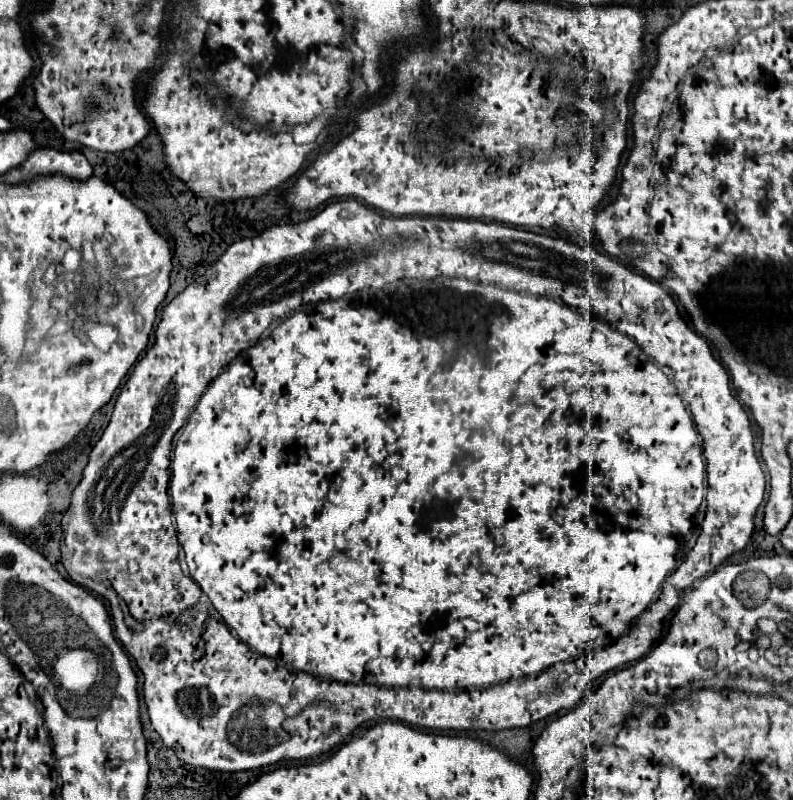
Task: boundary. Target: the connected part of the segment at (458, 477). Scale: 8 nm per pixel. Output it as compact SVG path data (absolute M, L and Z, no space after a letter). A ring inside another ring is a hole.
M348 198L348 200L336 200L336 202L330 202L330 204L328 204L328 206L326 206L326 208L324 208L324 210L322 210L322 212L318 212L318 214L316 214L316 216L312 216L312 218L308 218L308 220L304 220L304 222L298 222L298 224L284 224L284 226L272 226L272 228L268 228L268 230L264 230L264 232L262 232L262 234L258 234L258 236L256 236L256 238L244 238L244 240L238 240L238 242L234 242L234 244L232 244L232 246L230 246L230 248L228 248L228 250L226 250L226 252L224 252L224 254L222 254L222 256L220 256L220 258L218 258L218 260L216 260L216 262L214 262L214 264L212 264L212 266L210 266L210 268L208 268L208 270L206 270L206 274L204 274L204 276L200 276L200 278L198 278L198 280L196 280L196 282L192 282L192 284L190 284L190 286L188 286L188 288L186 288L186 290L184 290L184 292L180 292L180 294L178 294L178 296L176 296L176 298L174 298L174 300L172 300L172 302L170 302L170 304L168 304L168 306L166 306L166 308L164 308L164 312L162 312L162 320L160 320L160 324L158 324L158 328L156 328L156 340L154 340L154 346L152 346L152 348L150 348L150 350L148 350L148 352L146 352L146 356L144 356L144 358L142 358L142 360L140 360L140 362L138 362L138 366L136 366L136 368L134 368L134 372L132 372L132 376L130 376L130 378L128 378L128 382L126 382L126 384L124 384L124 388L122 388L122 390L120 390L120 396L118 396L118 398L116 398L116 404L114 404L114 412L112 412L112 418L110 418L110 424L108 424L108 426L106 426L106 430L104 430L104 434L102 434L102 438L100 438L100 440L98 440L98 444L96 444L96 446L94 446L94 448L92 448L92 452L90 452L90 460L88 460L88 464L86 464L86 468L84 468L84 472L82 472L82 480L80 480L80 484L78 484L78 486L76 486L76 488L74 488L74 492L72 492L72 500L70 500L70 506L68 506L68 510L66 510L66 514L64 514L64 518L62 518L62 558L60 558L60 562L62 562L62 566L64 566L64 568L66 568L66 572L68 572L68 576L70 576L70 580L72 580L72 582L76 582L76 584L78 584L78 586L82 586L82 588L86 588L86 586L88 586L88 590L90 590L90 592L98 592L98 596L104 596L104 598L106 598L106 600L108 600L108 602L110 602L110 612L112 612L112 620L114 620L114 628L116 628L116 636L118 636L118 640L120 640L120 642L122 642L122 646L124 646L124 648L126 648L126 652L128 652L128 654L130 654L130 656L132 656L132 658L134 658L134 660L136 660L136 664L138 664L138 668L140 668L140 670L142 670L142 674L144 674L144 688L142 688L142 690L144 690L144 702L146 702L146 708L148 708L148 716L150 716L150 720L152 720L152 726L154 726L154 730L156 730L156 732L158 732L158 734L160 734L160 738L162 738L162 742L164 742L164 746L168 746L168 748L172 748L172 750L174 750L174 752L176 752L176 756L178 756L178 758L180 758L180 760L182 760L182 762L186 762L186 764L190 764L190 766L196 766L196 768L206 768L206 770L216 770L216 772L238 772L238 770L256 770L256 768L260 768L260 766L270 766L270 764L276 764L276 762L280 762L280 760L306 760L306 758L314 758L314 756L320 756L320 754L324 754L324 752L328 752L328 750L332 750L332 748L334 748L334 746L336 746L336 744L342 744L342 742L346 742L346 738L348 738L348 736L350 736L350 734L352 734L352 732L354 732L354 730L356 730L356 728L358 728L358 726L360 726L360 724L362 724L362 722L366 722L366 720L380 720L380 718L382 718L382 720L400 720L400 722L406 722L406 724L412 724L412 726L420 726L420 728L428 728L428 730L506 730L506 728L522 728L522 726L530 726L530 724L532 724L532 722L538 722L538 720L542 720L542 718L546 718L546 716L550 716L550 714L554 714L554 712L558 712L558 710L562 710L562 708L574 708L574 706L576 706L576 704L578 704L578 702L580 702L580 700L582 700L582 692L584 692L584 688L586 688L586 684L590 684L590 682L594 682L594 680L598 680L598 678L602 678L602 676L604 676L604 674L606 674L606 672L610 672L610 670L616 670L616 668L620 668L620 666L624 666L624 664L626 664L626 662L634 662L634 660L638 660L638 658L642 658L642 656L644 656L644 654L646 654L646 652L648 652L648 650L650 650L650 648L652 648L652 644L654 644L654 642L656 642L656 640L658 640L658 636L660 636L660 632L662 632L662 628L664 628L664 624L662 624L662 622L664 622L664 620L666 620L666 618L668 618L668 616L670 616L670 612L672 612L672 610L674 610L674 606L676 606L676 602L678 602L678 592L680 592L680 590L682 590L682 588L686 588L686 586L690 586L690 584L692 584L692 582L694 582L694 580L698 580L698 578L702 578L702 576L704 576L704 574L708 574L708 572L712 572L712 570L714 570L714 568L716 568L716 566L720 566L720 564L722 564L722 562L724 562L724 560L726 560L726 558L728 558L728 556L732 556L732 554L734 554L734 552L738 552L738 550L742 550L742 548L744 548L744 546L746 546L746 542L748 542L748 540L750 540L750 536L752 536L752 530L754 530L754 514L756 514L756 508L758 508L758 506L760 506L760 502L762 502L762 498L764 498L764 484L766 484L766 480L764 480L764 472L762 472L762 470L760 470L760 462L758 462L758 460L756 460L756 454L754 454L754 438L752 438L752 430L750 430L750 420L748 420L748 416L746 416L746 412L744 412L744 408L742 408L742 404L740 404L740 402L738 402L738 400L736 400L736 398L734 398L734 396L732 396L732 392L730 392L730 386L728 386L728 374L726 374L726 370L724 370L724 366L722 366L722 364L720 364L720 362L718 362L718 360L716 360L716 358L714 358L714 354L712 354L712 350L710 350L710 346L708 346L708 342L706 342L706 340L704 340L704 338L702 338L702 336L698 336L698 334L696 334L696 332L694 332L694 330L690 330L690 328L688 328L688 326L686 326L686 322L684 322L684 318L682 318L682 316L680 316L680 312L678 312L678 308L676 308L676 304L674 304L674 300L672 300L672 296L670 296L670 294L668 294L668 292L666 292L666 290L664 290L664 288L662 288L662 286L660 286L660 284L658 284L658 282L654 282L654 280L650 280L650 278L646 278L646 276L642 276L642 274L638 274L638 272L634 272L634 270L630 270L630 268L626 268L626 266L624 266L624 264L620 264L620 262L616 262L616 260L612 260L612 258L608 258L608 256L604 256L604 254L600 254L600 252L596 252L596 250L592 250L592 248L582 248L582 246L578 246L578 244L572 244L572 242L566 242L566 240L560 240L560 238L550 238L550 236L542 236L542 234L534 234L534 232L528 232L528 230L520 230L520 228L510 228L510 226L502 226L502 224L496 224L496 222L484 222L484 221L482 221L482 220L462 220L462 218L440 218L440 216L432 216L432 218L428 218L428 216L406 216L406 218L402 218L402 224L398 224L398 218L392 218L392 216L386 216L386 214L382 214L382 212L376 212L376 210L374 210L374 208L368 208L368 206L366 206L366 204L362 204L362 202L358 202L358 200L354 200L354 198ZM266 328L268 328L268 332L262 332L262 336L260 336L260 338L258 338L258 342L256 342L256 344L254 344L254 334L256 334L256 332L260 332L260 330L266 330ZM180 428L182 428L182 434L180 434L180 438L178 438L178 444L176 444L176 448L174 448L174 458L172 458L172 456L171 456L171 452L172 452L172 449L173 449L173 446L172 446L172 438L174 438L174 434L176 434L176 432L178 432L178 430L180 430ZM702 500L703 500L703 501L704 501L704 500L706 500L706 504L705 504L705 505L706 505L706 509L705 509L705 510L704 510L704 511L703 511L703 512L702 512L702 511L700 511L700 506L702 506L702 502L703 502L703 501L702 501ZM696 532L700 532L700 536L698 536L698 540L696 540L696 544L694 544L694 548L692 548L692 550L690 550L690 552L688 552L688 554L686 554L686 556L684 556L684 548L686 548L686 546L688 546L688 542L690 542L690 540L692 540L692 536L694 536L694 534L696 534ZM180 546L182 546L182 548L184 548L184 552L186 552L186 562L188 562L188 566L190 566L190 576L192 576L192 579L191 579L191 578L189 578L189 577L187 577L187 576L186 576L186 575L185 575L185 574L184 574L184 572L183 572L183 571L182 571L182 569L181 569L181 566L180 566L180 563L179 563L179 561L178 561L178 553L179 553L179 547L180 547ZM202 592L204 592L204 594L206 594L206 596L208 596L208 598L210 598L210 604L212 604L212 606L214 606L214 608L216 608L216 612L218 612L218 614L220 614L220 616L222 616L222 620L224 620L224 622L226 622L226 624L224 624L224 622L222 622L222 620L216 620L216 612L214 612L214 610L212 610L212 608L210 608L210 606L206 606L206 608L204 608L204 609L202 609L202 610L196 610L196 608L192 608L192 607L193 607L193 606L195 606L195 605L198 605L198 602L199 602L199 599L200 599L200 597L201 597L201 595L202 595ZM450 688L472 688L472 690L464 690L464 692L450 692ZM276 704L278 704L278 706L280 706L280 708L282 708L282 712L284 712L284 718L282 718L282 722L280 722L280 720L276 720Z

